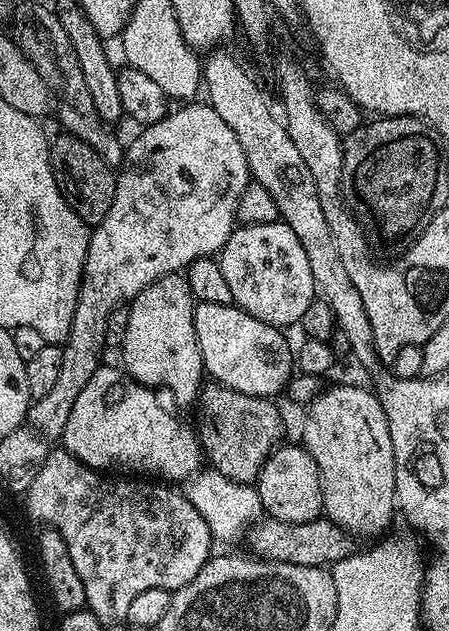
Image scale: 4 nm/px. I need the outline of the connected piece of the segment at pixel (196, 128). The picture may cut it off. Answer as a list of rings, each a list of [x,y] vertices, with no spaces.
[[[197,103],[182,104],[185,105],[182,109],[174,108],[166,113],[163,119],[159,119],[159,123],[151,123],[144,126],[140,130],[141,134],[130,145],[128,142],[127,148],[124,150],[123,164],[116,174],[117,186],[115,187],[115,199],[111,199],[111,211],[107,211],[107,215],[103,215],[101,222],[96,225],[89,235],[89,246],[85,256],[85,270],[81,276],[81,286],[79,287],[79,295],[75,303],[75,315],[71,319],[71,331],[64,339],[63,368],[60,369],[57,380],[51,387],[48,395],[43,395],[43,399],[33,401],[29,406],[28,424],[40,436],[46,439],[52,439],[52,437],[54,439],[61,438],[63,431],[67,427],[67,418],[71,416],[71,407],[75,407],[75,399],[79,399],[80,393],[83,392],[83,386],[87,384],[87,379],[91,379],[91,375],[95,375],[95,371],[101,368],[103,364],[101,353],[104,354],[106,352],[105,332],[107,331],[107,318],[126,303],[132,302],[134,297],[139,296],[146,287],[158,281],[159,278],[176,274],[178,270],[184,271],[188,269],[189,264],[197,261],[200,257],[213,257],[220,254],[221,248],[225,246],[227,239],[233,234],[235,222],[237,221],[237,204],[245,188],[251,184],[247,159],[243,155],[243,147],[239,143],[239,139],[235,139],[235,131],[231,131],[231,127],[227,127],[227,123],[223,123],[223,118],[219,115],[219,111],[212,109],[208,103],[201,103],[201,105],[193,104]]]

